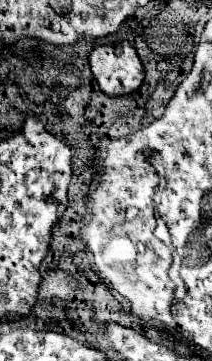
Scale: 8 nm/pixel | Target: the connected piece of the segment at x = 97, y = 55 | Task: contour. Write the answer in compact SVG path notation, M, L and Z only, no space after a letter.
M130 41L92 47L88 63L100 89L108 95L128 95L136 91L144 79L144 69Z

